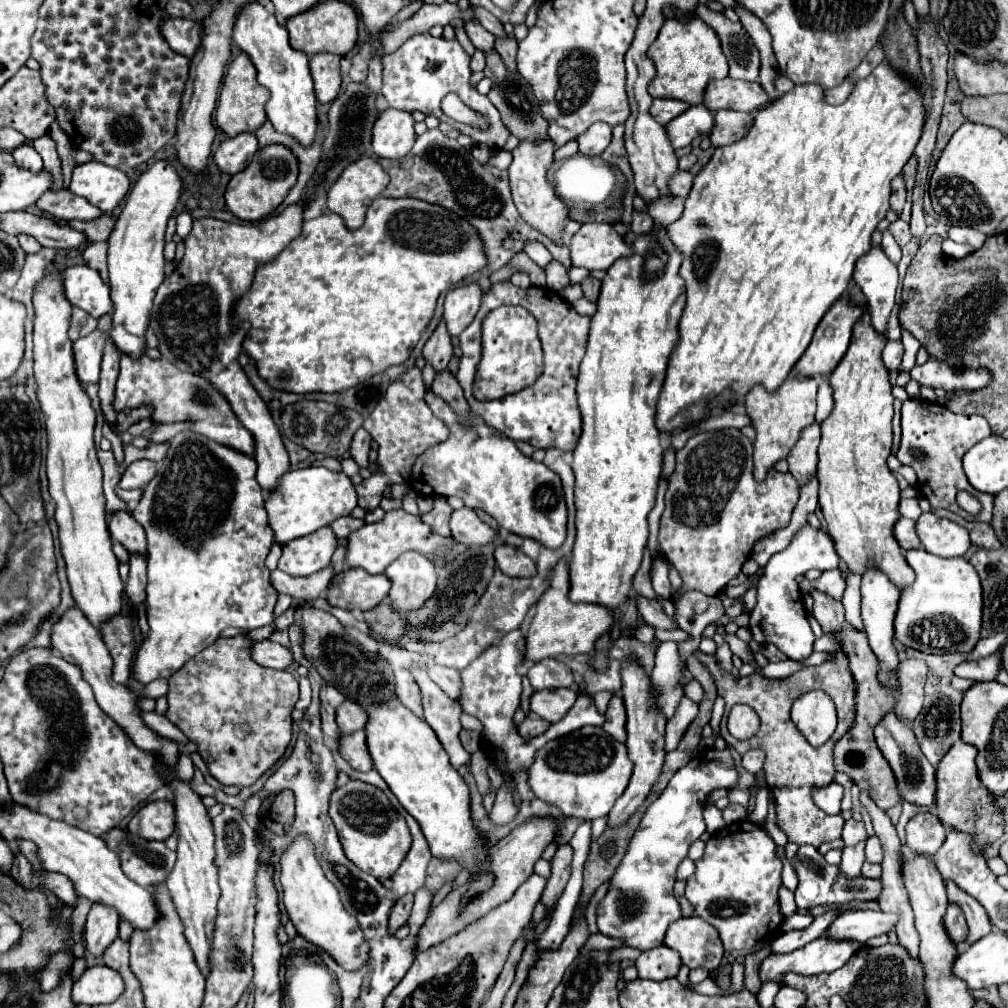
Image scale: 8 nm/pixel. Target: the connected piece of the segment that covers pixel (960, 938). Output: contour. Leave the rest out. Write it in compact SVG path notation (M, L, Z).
M949 903L947 913L945 913L945 927L947 927L951 939L957 945L961 945L965 941L965 937L967 937L967 921L965 921L965 915L963 915L959 905Z

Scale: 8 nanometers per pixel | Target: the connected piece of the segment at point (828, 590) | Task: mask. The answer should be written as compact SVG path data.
M835 569L835 571L823 571L821 577L815 579L815 581L803 579L803 581L799 583L799 587L801 587L801 591L805 591L805 593L809 593L811 589L815 589L815 591L819 591L819 593L829 595L831 599L837 597L837 599L841 601L843 593L845 593L845 579L841 577L839 569Z

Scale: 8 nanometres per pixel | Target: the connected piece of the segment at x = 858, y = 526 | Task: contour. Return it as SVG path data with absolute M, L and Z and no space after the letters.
M863 315L853 329L847 353L831 373L833 411L821 425L819 443L819 507L827 519L837 553L849 571L863 575L873 561L903 591L913 583L915 575L893 535L895 523L901 517L901 497L897 479L887 467L893 445L893 395L889 371L885 371L881 359L885 343L887 339L873 331L869 315Z

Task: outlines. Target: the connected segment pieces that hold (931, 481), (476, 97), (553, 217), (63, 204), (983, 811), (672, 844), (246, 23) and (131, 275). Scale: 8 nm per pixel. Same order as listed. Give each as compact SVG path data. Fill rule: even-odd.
M907 399L903 403L901 409L901 427L903 427L903 439L897 451L897 459L905 465L911 466L917 473L917 481L919 481L919 491L921 495L927 499L933 509L949 509L957 515L961 515L967 521L987 521L991 523L991 509L993 509L993 497L975 491L969 481L965 479L965 473L961 469L961 457L981 439L991 435L989 423L979 417L979 415L955 415L951 413L947 407L939 405L939 403L929 403L929 401L921 401L921 399ZM911 447L921 447L921 451L925 453L925 459L917 461L911 455ZM959 491L967 491L973 497L979 499L981 503L981 513L971 515L967 511L963 511L957 505L957 493Z
M419 33L407 39L397 51L385 55L383 59L383 89L381 95L387 99L389 107L401 109L401 111L421 111L425 115L434 115L439 121L445 121L459 129L463 135L471 137L475 143L489 145L491 149L503 149L507 139L509 139L509 129L503 125L497 107L485 97L479 95L479 91L469 83L471 81L471 67L469 67L471 57L465 53L465 49L459 45L457 39L445 39L445 37L433 37L429 33ZM447 93L455 93L467 107L485 113L491 121L491 129L481 133L469 125L455 123L441 111L441 101L445 99Z
M521 141L519 147L513 151L513 163L509 165L509 181L519 215L541 235L545 235L557 245L563 245L563 223L569 219L569 209L555 195L555 189L547 181L547 169L553 163L553 151L555 147L551 141Z
M49 189L45 195L41 195L41 199L37 199L35 205L41 211L45 211L47 215L53 215L53 217L65 219L65 221L71 221L71 219L93 221L103 215L101 209L93 207L87 199L75 197L69 189L61 189L61 191Z
M957 741L947 751L947 755L939 761L935 769L935 781L937 781L935 813L949 831L961 831L971 835L973 849L977 853L985 853L987 845L991 845L1003 835L1003 819L1001 819L1001 813L995 811L995 799L985 791L985 787L981 787L977 779L975 755L977 755L975 747L963 741Z
M715 747L705 749L673 775L665 791L649 805L629 843L629 851L625 853L621 867L611 877L609 891L597 907L599 933L607 937L621 937L629 947L637 947L641 951L663 943L667 927L681 917L681 907L673 897L673 885L677 865L687 855L689 845L705 831L703 805L713 789L731 791L737 783L739 773L727 747L723 751Z
M249 3L233 29L233 41L251 57L257 69L257 81L271 93L265 113L277 133L285 133L299 141L305 149L315 143L317 135L317 99L309 71L309 57L291 49L285 27L281 27L273 13L259 3Z
M155 163L145 171L135 187L131 189L127 203L109 235L109 285L113 301L113 327L111 339L119 353L131 359L141 359L145 355L145 331L149 327L149 317L153 309L153 299L163 283L163 247L165 247L165 227L181 195L181 179L177 171L165 163Z

